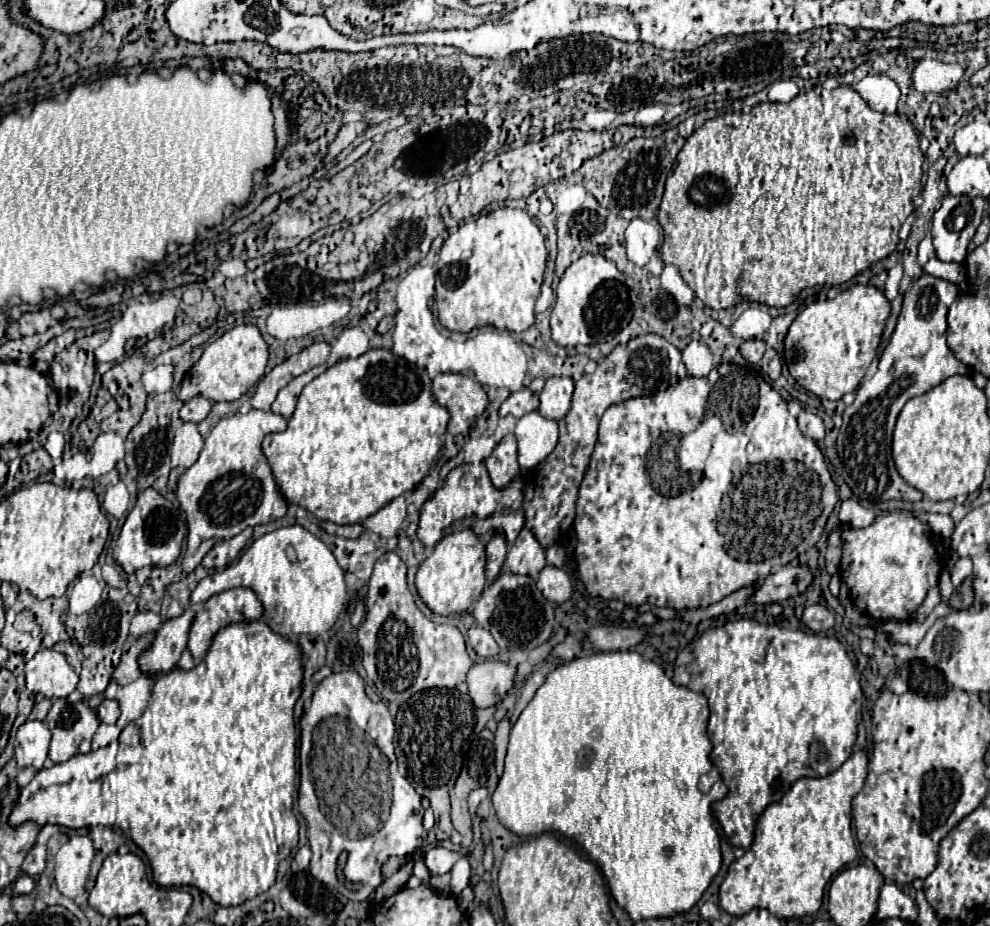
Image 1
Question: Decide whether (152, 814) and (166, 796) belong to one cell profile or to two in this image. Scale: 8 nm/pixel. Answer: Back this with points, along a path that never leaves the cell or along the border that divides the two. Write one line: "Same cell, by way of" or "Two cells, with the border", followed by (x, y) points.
Same cell, by way of (177, 814)

